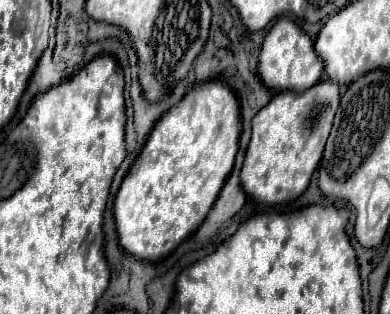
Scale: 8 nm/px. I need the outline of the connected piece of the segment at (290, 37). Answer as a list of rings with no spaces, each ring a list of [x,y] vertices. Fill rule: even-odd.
[[[278,18],[274,26],[268,30],[260,58],[258,58],[258,76],[264,86],[272,90],[292,90],[292,92],[304,92],[306,88],[314,86],[324,70],[324,62],[314,52],[314,44],[310,36],[304,34],[304,30],[290,18]]]

